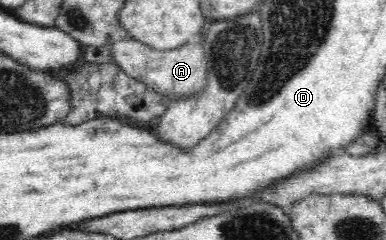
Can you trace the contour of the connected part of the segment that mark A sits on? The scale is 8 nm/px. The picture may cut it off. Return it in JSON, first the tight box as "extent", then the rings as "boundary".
{"extent":[110,38,207,100],"boundary":[[[133,38],[119,40],[110,45],[110,52],[115,64],[129,76],[146,84],[150,89],[170,97],[170,100],[188,97],[200,92],[207,84],[207,67],[204,48],[201,43],[185,43],[179,48],[156,51],[148,44]]]}

